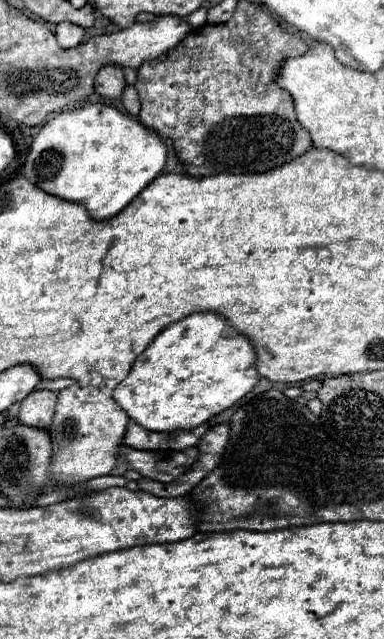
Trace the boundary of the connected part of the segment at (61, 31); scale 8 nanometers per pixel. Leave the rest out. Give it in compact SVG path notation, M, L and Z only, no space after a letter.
M60 23L56 25L56 37L64 49L72 49L84 41L84 29L74 23Z

